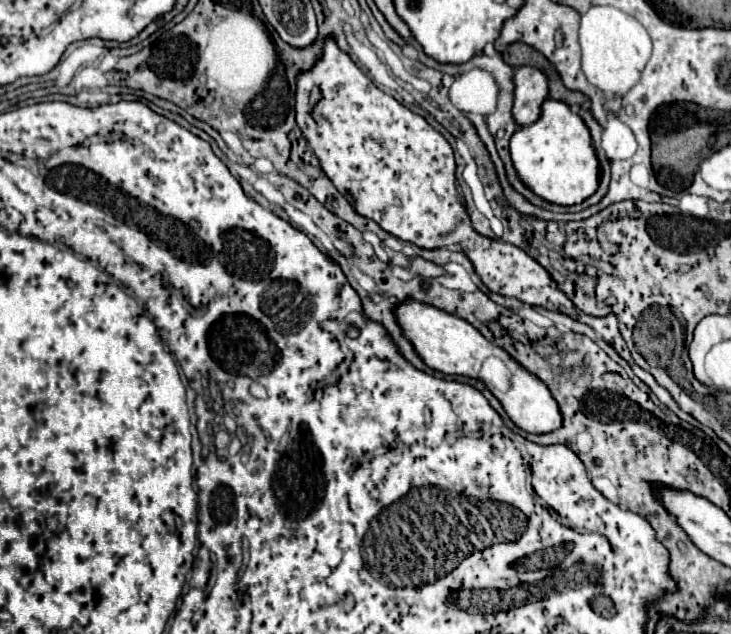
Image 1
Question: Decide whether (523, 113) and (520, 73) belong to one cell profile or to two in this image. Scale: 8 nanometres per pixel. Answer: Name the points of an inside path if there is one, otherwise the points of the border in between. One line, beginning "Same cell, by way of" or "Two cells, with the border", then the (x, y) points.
Same cell, by way of (520, 113)

